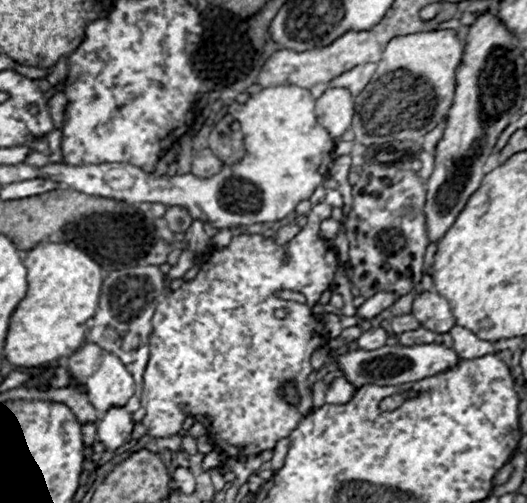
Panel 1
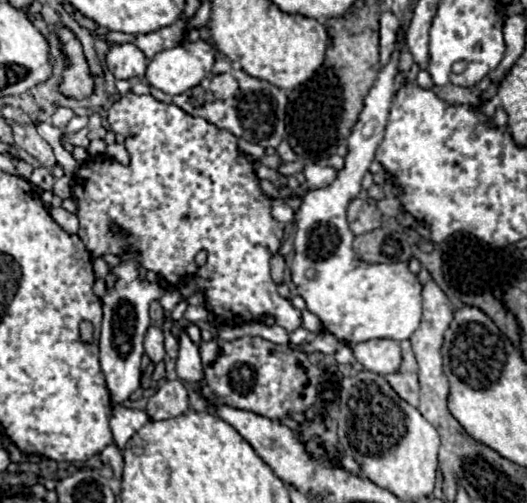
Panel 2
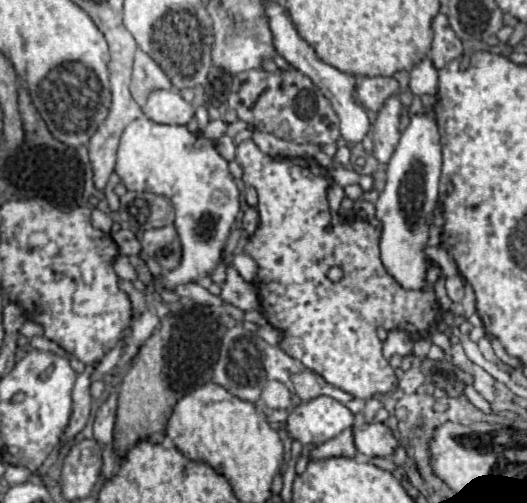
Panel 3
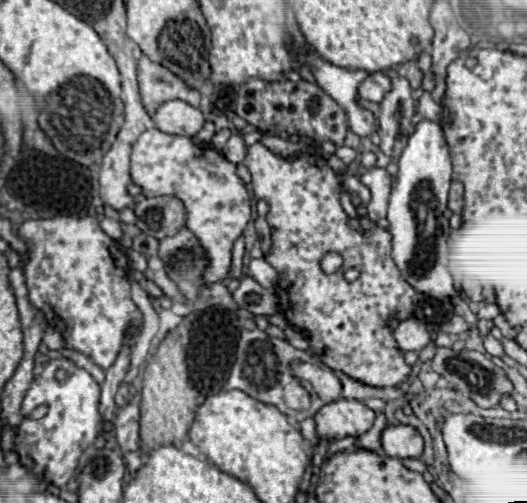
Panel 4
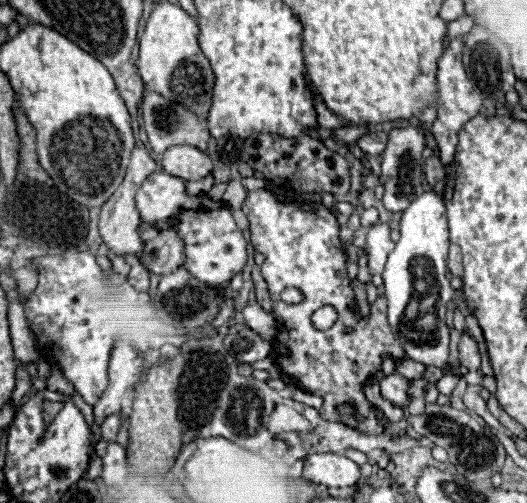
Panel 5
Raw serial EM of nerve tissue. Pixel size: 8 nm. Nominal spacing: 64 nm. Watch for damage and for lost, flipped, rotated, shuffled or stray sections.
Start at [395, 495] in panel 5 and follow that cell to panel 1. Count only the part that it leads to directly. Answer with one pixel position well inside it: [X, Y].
[115, 429]

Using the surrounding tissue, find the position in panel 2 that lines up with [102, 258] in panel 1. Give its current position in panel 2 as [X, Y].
[297, 94]

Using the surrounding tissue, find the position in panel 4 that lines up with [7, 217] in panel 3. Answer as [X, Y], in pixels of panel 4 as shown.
[21, 232]

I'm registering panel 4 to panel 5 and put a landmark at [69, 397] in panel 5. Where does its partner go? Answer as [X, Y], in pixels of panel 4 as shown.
[80, 362]

